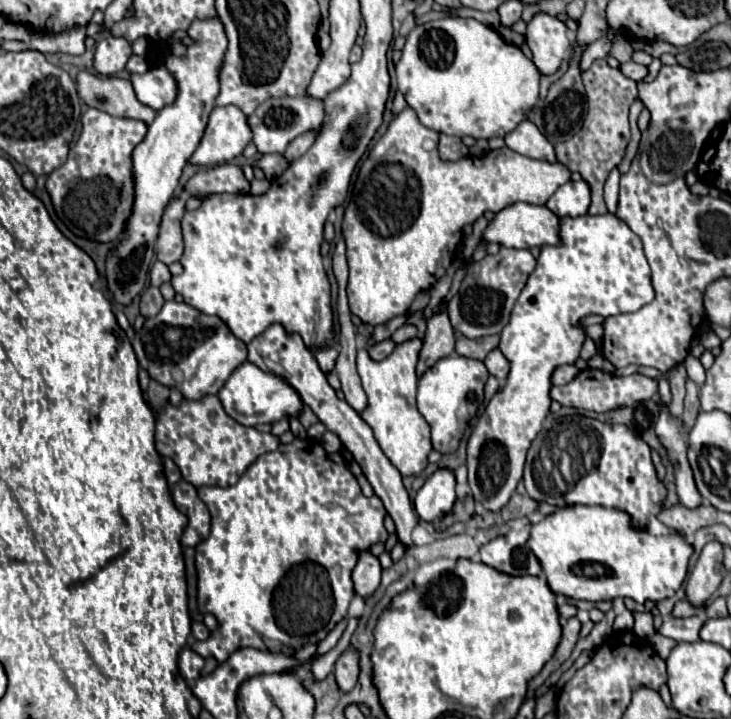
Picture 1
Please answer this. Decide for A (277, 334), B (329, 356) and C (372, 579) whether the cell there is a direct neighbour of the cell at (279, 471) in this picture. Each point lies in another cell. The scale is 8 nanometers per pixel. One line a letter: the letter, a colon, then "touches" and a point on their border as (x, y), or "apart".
A: touches (382, 502)
B: apart
C: touches (352, 571)

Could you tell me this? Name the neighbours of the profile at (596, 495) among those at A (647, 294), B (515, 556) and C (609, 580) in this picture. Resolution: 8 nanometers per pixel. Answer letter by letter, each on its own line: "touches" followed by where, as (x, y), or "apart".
A: touches (529, 448)
B: apart
C: touches (609, 507)

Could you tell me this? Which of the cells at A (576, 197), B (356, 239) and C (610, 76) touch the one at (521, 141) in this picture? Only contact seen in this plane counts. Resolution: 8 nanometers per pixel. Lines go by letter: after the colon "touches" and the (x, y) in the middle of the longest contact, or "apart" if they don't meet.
A: apart
B: touches (529, 156)
C: touches (554, 151)

